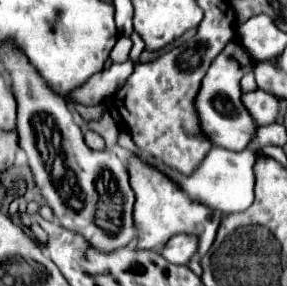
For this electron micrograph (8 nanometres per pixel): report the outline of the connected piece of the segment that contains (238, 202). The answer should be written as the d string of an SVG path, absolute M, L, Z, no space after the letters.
M212 147L210 153L204 157L204 161L198 165L198 169L192 171L190 175L182 175L168 167L164 171L178 185L178 189L182 189L192 201L202 201L202 205L206 205L208 209L218 209L222 215L226 215L226 213L244 211L254 201L254 195L252 195L254 159L256 159L256 153L252 151L228 151L222 147Z

